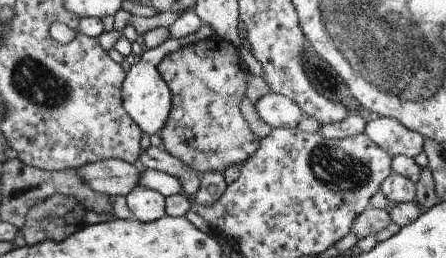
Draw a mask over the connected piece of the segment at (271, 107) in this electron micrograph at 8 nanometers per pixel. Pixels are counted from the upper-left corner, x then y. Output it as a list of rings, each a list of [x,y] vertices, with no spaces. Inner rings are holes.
[[[282,94],[263,95],[255,103],[255,109],[258,115],[274,129],[296,128],[305,117],[302,108],[295,101]]]

